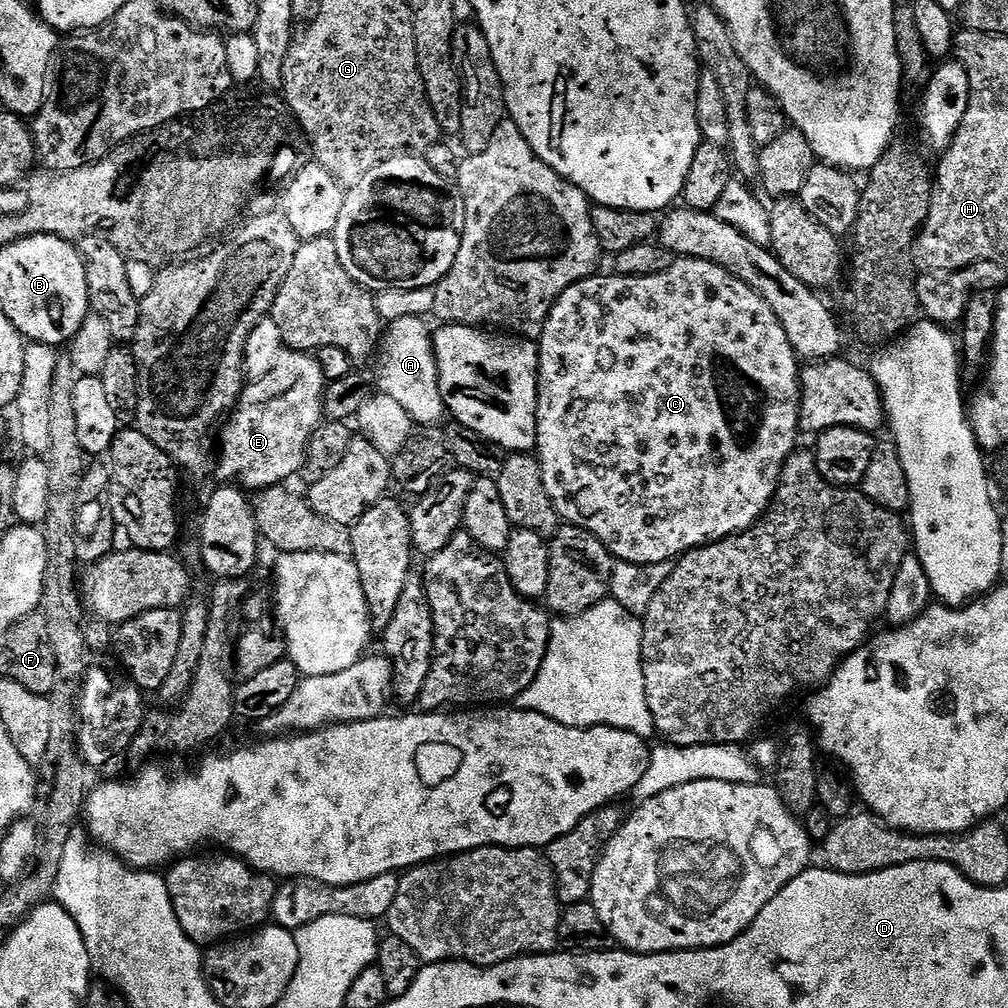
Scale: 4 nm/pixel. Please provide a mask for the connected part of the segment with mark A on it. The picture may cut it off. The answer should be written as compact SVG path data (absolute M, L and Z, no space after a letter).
M423 316L398 318L397 320L391 321L391 323L385 327L384 335L380 337L380 347L374 357L374 365L376 364L375 387L379 389L383 395L394 398L394 402L398 402L399 405L402 406L402 410L406 410L406 414L410 414L413 425L416 426L436 426L439 425L436 423L442 418L445 419L446 416L442 390L438 382L436 355L432 349L434 332L431 327L428 329L428 322Z

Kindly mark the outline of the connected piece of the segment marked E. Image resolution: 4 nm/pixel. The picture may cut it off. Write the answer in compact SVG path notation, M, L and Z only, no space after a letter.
M281 352L274 370L266 378L251 381L223 421L218 436L220 465L216 468L224 479L221 481L235 482L244 490L263 490L283 485L292 475L295 477L308 455L311 436L322 423L325 387L322 366L318 366L315 355Z

